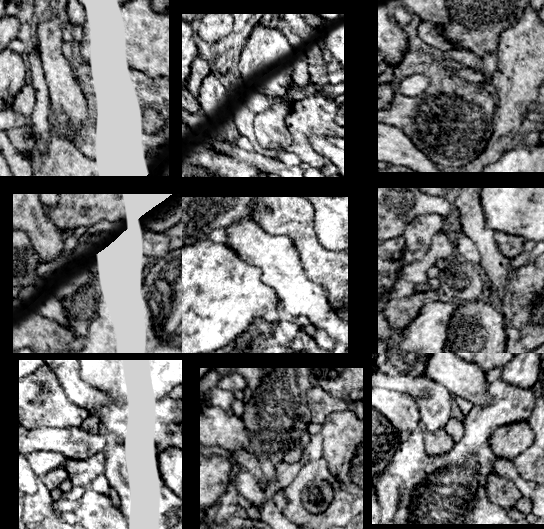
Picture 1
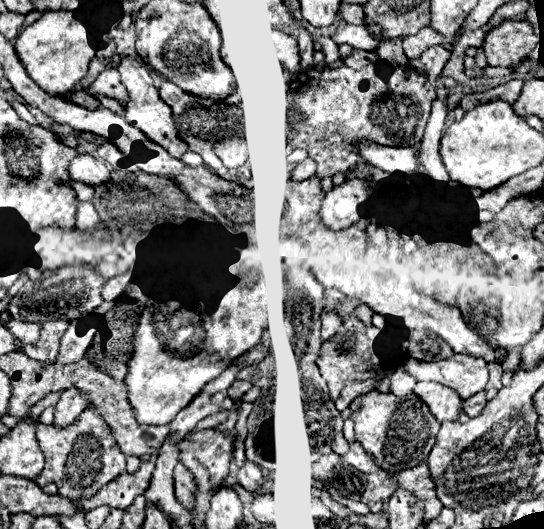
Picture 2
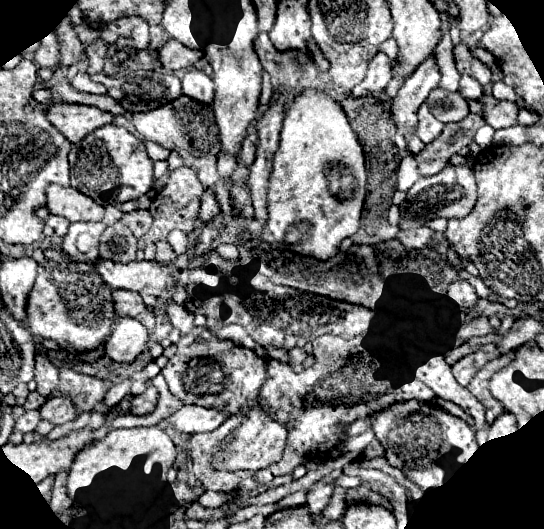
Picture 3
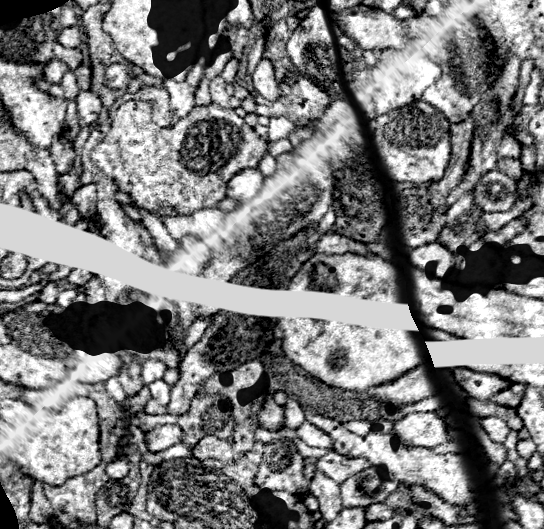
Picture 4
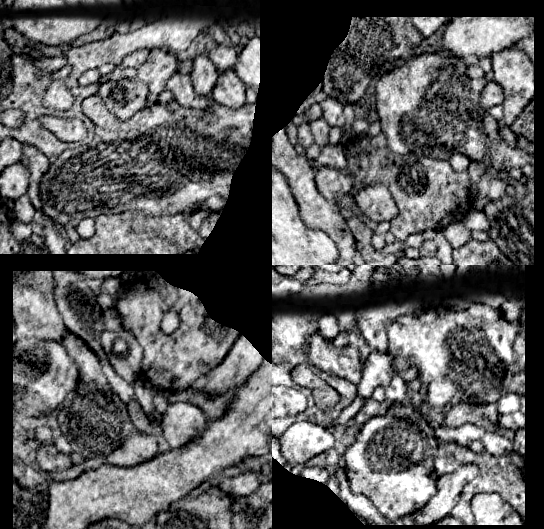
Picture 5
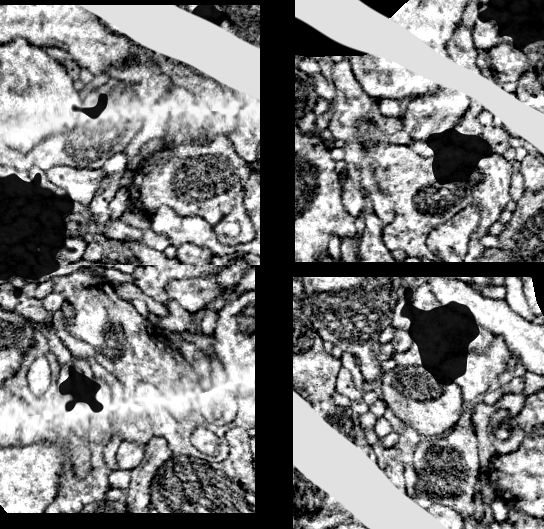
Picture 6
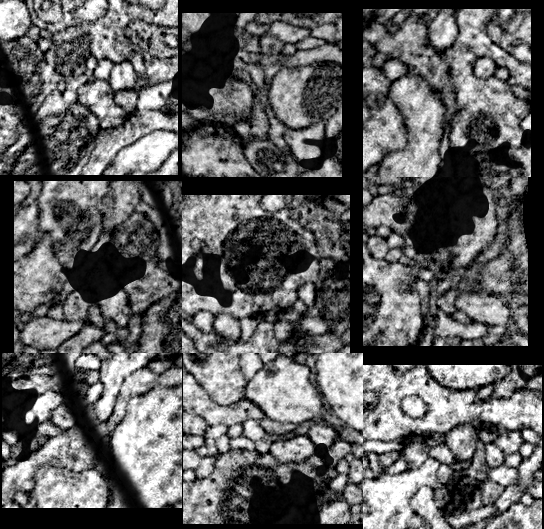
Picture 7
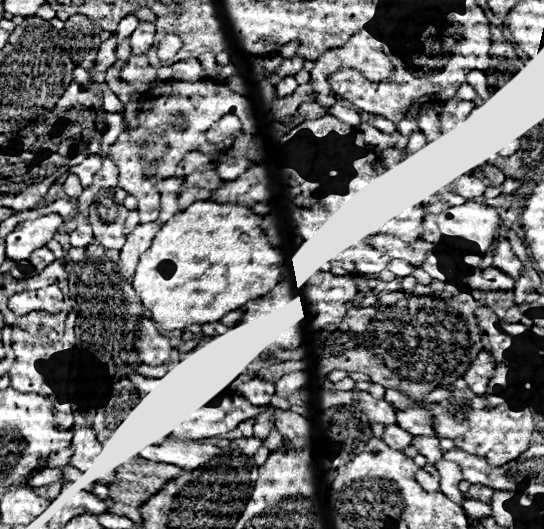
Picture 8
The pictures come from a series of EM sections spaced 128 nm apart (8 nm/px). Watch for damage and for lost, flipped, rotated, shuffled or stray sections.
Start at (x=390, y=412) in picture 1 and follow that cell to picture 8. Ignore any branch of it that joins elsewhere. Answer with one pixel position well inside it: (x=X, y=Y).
(x=378, y=517)

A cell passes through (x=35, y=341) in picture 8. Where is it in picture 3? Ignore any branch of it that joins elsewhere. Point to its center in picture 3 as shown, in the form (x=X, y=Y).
(x=350, y=19)

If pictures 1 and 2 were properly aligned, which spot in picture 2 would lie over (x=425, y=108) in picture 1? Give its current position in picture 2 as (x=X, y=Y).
(x=374, y=98)

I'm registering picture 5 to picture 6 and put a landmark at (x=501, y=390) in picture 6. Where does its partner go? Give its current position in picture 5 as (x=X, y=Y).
(x=82, y=314)

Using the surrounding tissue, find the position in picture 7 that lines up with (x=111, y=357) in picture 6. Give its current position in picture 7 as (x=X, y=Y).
(x=399, y=485)

